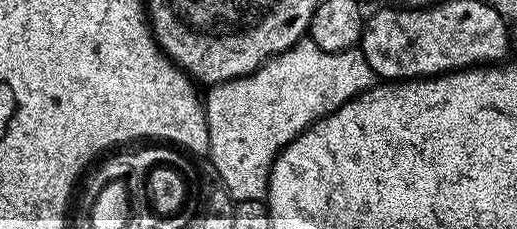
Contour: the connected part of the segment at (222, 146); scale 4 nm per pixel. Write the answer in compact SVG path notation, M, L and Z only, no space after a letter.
M306 37L249 75L212 84L203 95L209 134L207 159L213 162L230 200L264 200L277 154L311 124L325 119L348 99L362 95L374 83L371 65L357 47L327 53Z

